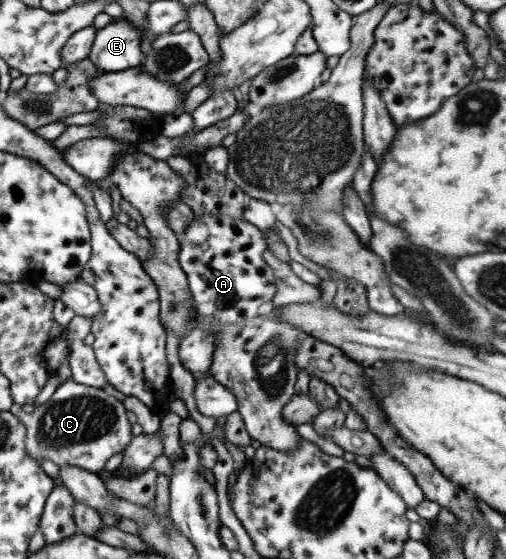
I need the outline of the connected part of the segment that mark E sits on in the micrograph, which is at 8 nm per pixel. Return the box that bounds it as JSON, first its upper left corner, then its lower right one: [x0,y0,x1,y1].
[88,19,142,72]

